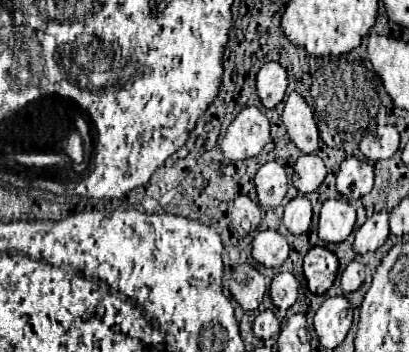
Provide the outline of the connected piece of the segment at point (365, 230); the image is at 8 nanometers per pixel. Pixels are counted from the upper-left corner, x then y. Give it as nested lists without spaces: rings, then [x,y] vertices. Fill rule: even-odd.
[[[379,211],[375,215],[371,215],[355,233],[355,243],[353,249],[361,255],[371,253],[375,249],[379,249],[389,237],[389,213],[387,211]]]

